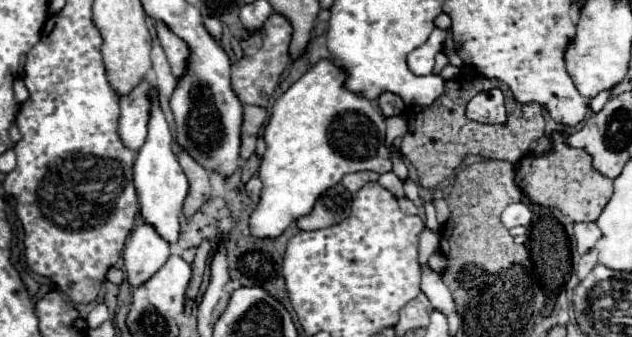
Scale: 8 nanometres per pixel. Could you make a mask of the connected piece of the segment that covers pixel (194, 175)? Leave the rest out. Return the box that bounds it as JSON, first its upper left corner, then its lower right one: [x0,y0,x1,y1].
[178,152,210,216]

